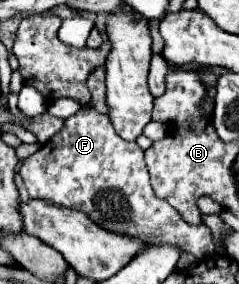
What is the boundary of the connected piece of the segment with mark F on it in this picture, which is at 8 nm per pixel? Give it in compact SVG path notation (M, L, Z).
M80 110L78 114L64 120L64 126L58 134L52 136L46 144L40 146L36 154L26 158L20 166L20 176L26 184L26 190L32 200L48 200L56 206L74 208L84 214L88 214L96 224L100 224L106 230L112 232L128 232L134 236L140 236L146 244L172 244L178 246L182 252L188 252L198 261L212 256L216 252L216 244L212 238L210 228L205 224L192 226L182 220L182 216L164 200L156 198L150 186L148 168L144 164L144 152L136 142L122 140L114 126L110 124L110 118L106 114L98 114L96 110Z

